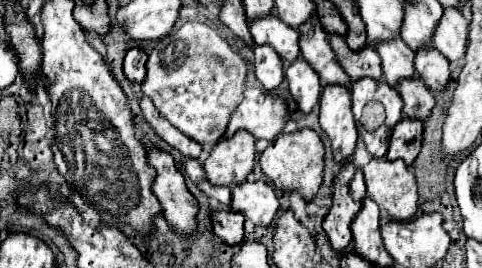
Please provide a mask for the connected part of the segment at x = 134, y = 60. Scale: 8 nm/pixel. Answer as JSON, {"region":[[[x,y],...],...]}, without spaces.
{"region":[[[129,48],[125,56],[125,76],[133,82],[143,82],[145,62],[147,62],[147,54],[143,48]]]}

